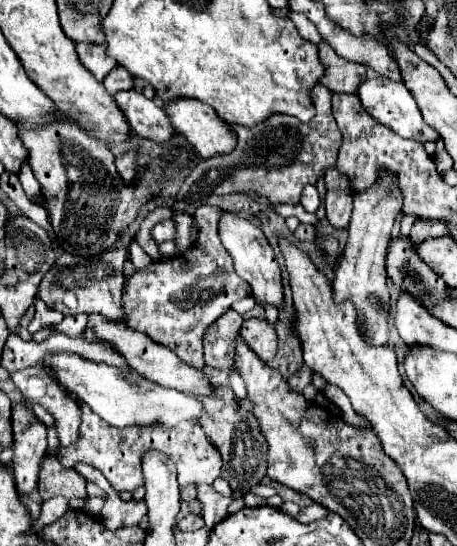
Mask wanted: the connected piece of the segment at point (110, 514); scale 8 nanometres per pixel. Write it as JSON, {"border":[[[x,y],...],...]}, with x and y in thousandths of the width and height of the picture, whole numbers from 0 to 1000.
{"border":[[[247,897],[217,941],[221,956],[239,963],[239,971],[256,971],[269,963],[291,963],[304,960],[309,949],[322,941],[317,919],[295,919],[295,916],[265,916],[265,908]]]}

